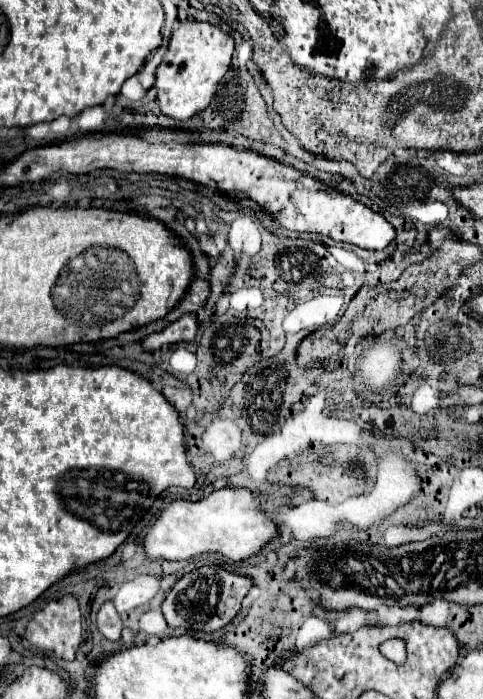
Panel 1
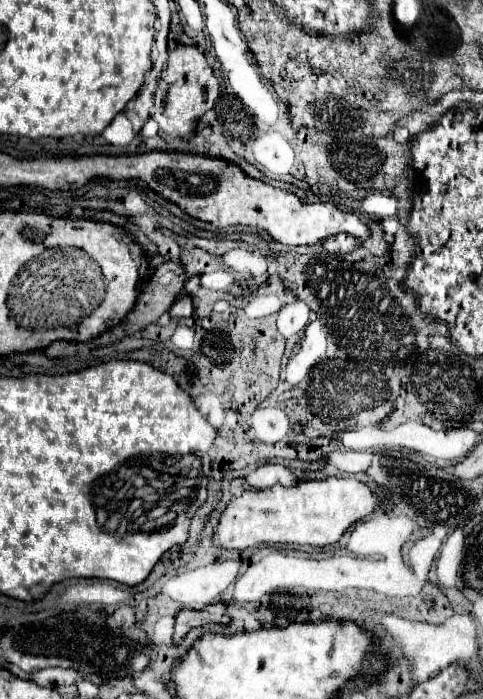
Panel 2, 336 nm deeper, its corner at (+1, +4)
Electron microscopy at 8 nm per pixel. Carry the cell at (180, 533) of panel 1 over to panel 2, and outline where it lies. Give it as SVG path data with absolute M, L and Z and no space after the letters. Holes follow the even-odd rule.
M327 476L323 480L299 480L295 486L271 486L271 488L247 488L225 506L217 528L211 536L211 544L219 550L247 550L259 544L309 544L329 546L339 542L343 532L353 524L371 514L377 506L377 496L369 486L357 478Z

